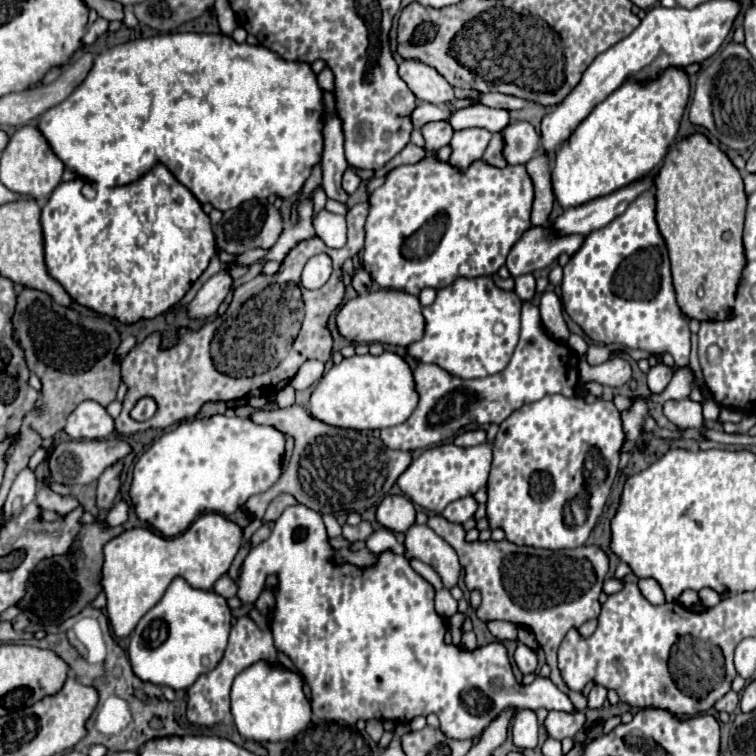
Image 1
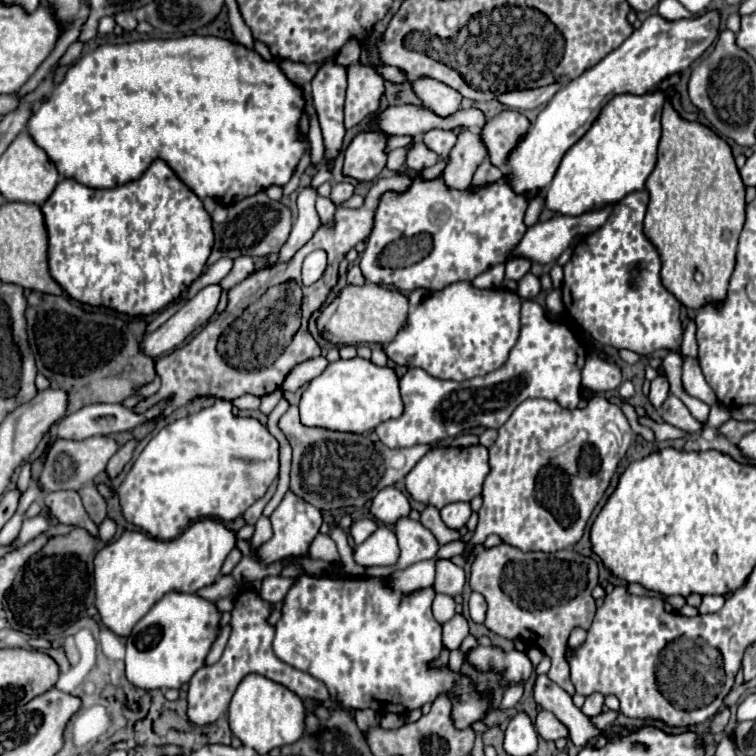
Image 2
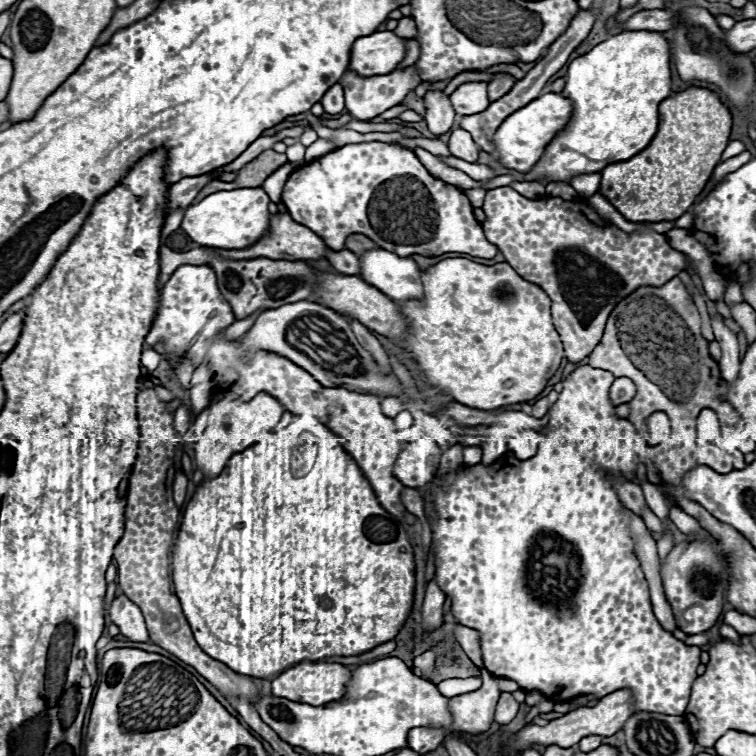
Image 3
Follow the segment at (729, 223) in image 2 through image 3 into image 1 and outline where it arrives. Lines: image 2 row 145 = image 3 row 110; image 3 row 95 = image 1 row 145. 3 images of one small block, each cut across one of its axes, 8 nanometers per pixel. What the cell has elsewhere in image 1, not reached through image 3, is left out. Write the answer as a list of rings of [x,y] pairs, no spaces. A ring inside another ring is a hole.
[[[694,134],[686,140],[680,140],[666,154],[664,166],[660,168],[656,180],[656,222],[666,240],[672,264],[672,278],[676,288],[676,298],[680,310],[698,322],[706,320],[730,320],[734,314],[736,292],[746,268],[742,228],[744,228],[744,210],[746,210],[746,192],[740,172],[728,160],[728,156],[708,138]],[[730,232],[730,238],[724,234]]]

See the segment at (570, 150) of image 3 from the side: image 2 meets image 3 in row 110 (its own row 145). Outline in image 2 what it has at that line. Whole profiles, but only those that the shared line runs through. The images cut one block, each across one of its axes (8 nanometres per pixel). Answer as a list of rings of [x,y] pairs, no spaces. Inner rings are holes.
[[[658,90],[642,96],[614,96],[592,128],[564,154],[552,184],[546,188],[546,208],[564,216],[582,216],[584,212],[612,206],[630,192],[644,190],[644,182],[656,164],[662,106],[664,92]]]

